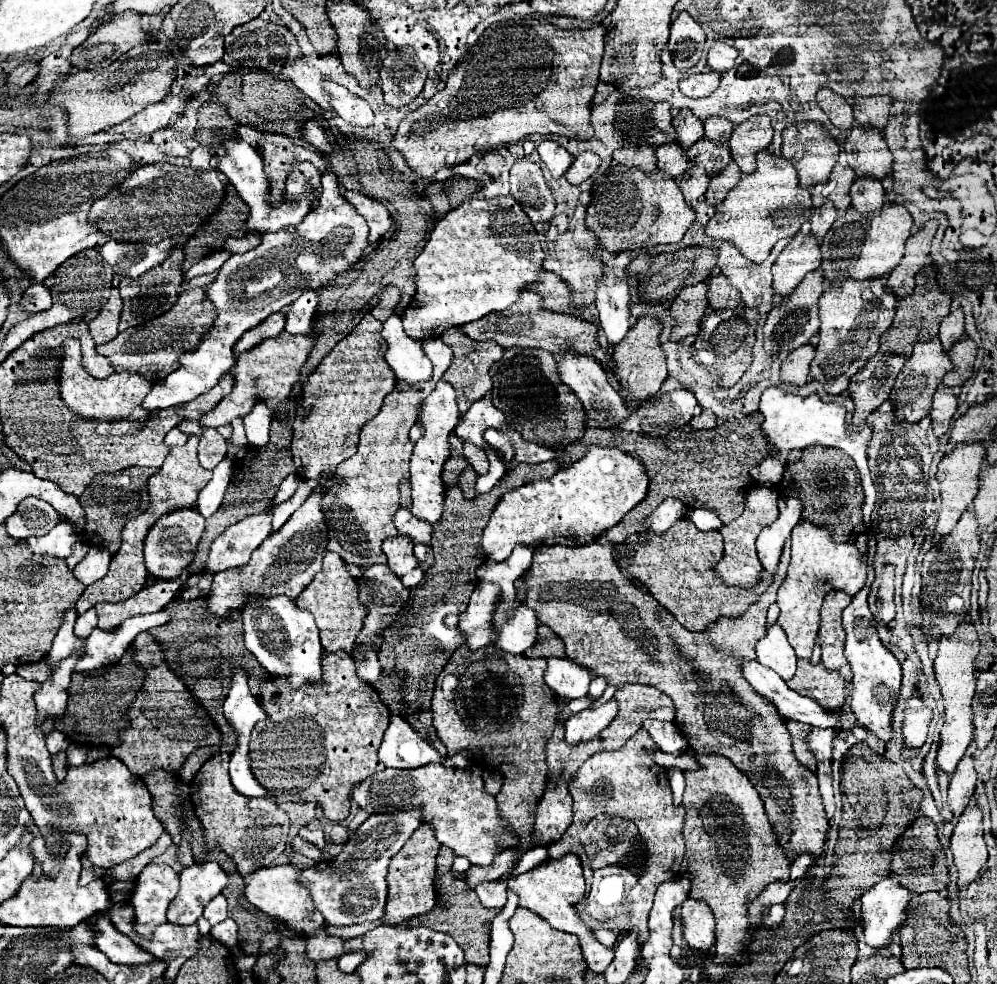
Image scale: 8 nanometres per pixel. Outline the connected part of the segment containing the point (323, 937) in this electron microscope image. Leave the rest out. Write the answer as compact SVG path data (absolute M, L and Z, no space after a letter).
M320 931L320 935L306 938L306 952L312 961L328 961L344 955L344 939L332 937L326 931Z

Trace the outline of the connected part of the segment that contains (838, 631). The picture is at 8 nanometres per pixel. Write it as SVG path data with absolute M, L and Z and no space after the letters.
M830 591L820 609L820 649L822 649L822 665L830 671L838 671L848 661L844 659L844 629L842 629L842 609L852 599L846 591Z

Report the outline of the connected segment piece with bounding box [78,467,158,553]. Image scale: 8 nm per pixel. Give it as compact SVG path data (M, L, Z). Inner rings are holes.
M128 467L120 473L100 473L94 477L92 485L84 489L84 495L78 497L84 513L86 525L82 529L82 541L90 545L104 545L110 553L116 553L120 547L120 529L128 519L144 513L148 509L148 493L144 491L146 481L158 469L152 467ZM86 499L86 501L84 501Z

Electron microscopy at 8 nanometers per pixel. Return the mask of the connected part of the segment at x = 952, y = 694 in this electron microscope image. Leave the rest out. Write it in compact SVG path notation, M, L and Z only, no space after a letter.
M968 621L960 623L956 635L948 639L940 639L938 657L934 659L934 679L940 687L940 693L944 697L944 725L940 731L940 749L936 753L934 765L938 771L944 771L952 775L958 761L966 753L968 745L972 743L972 695L974 695L974 659L980 651L980 639L974 633L972 625Z

